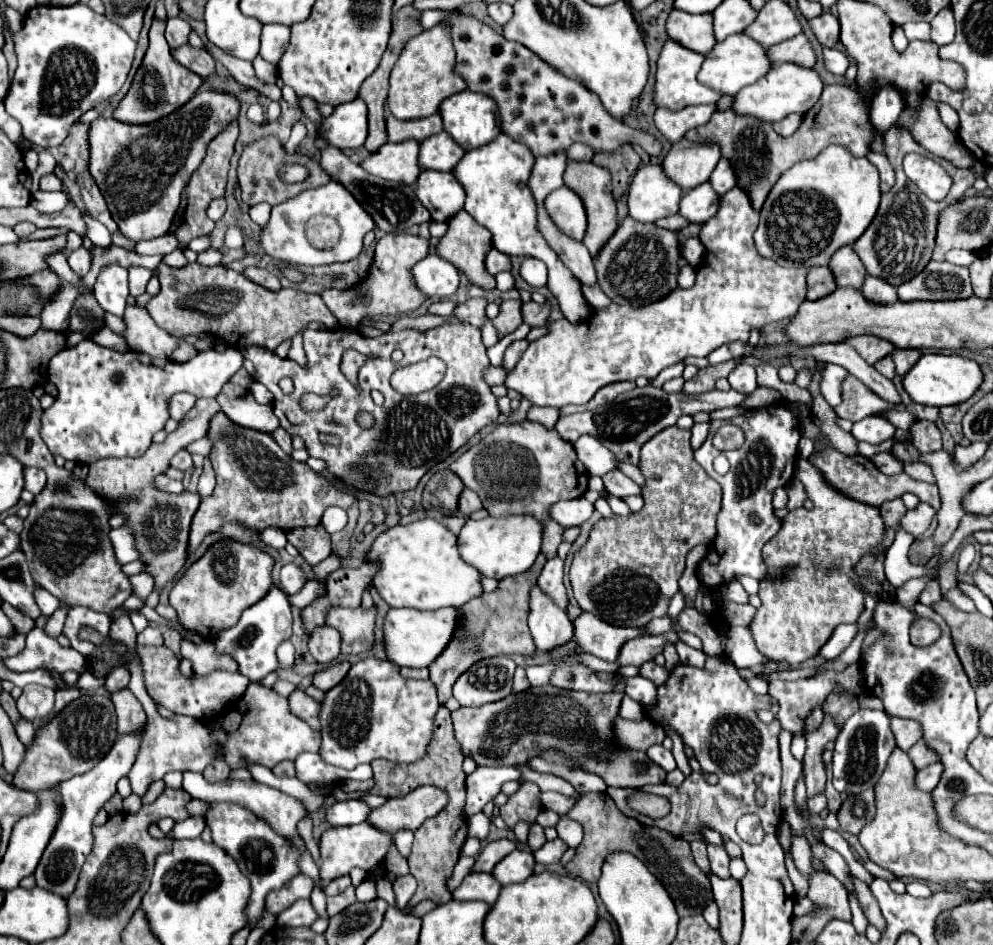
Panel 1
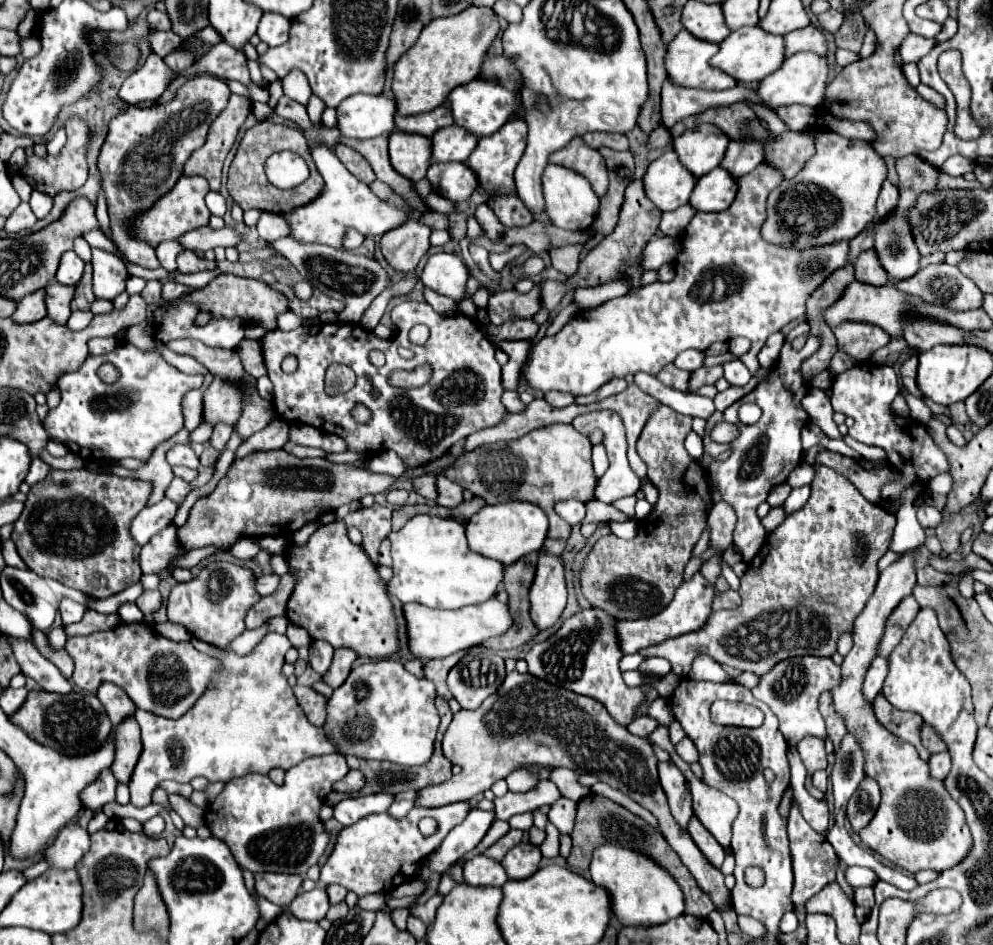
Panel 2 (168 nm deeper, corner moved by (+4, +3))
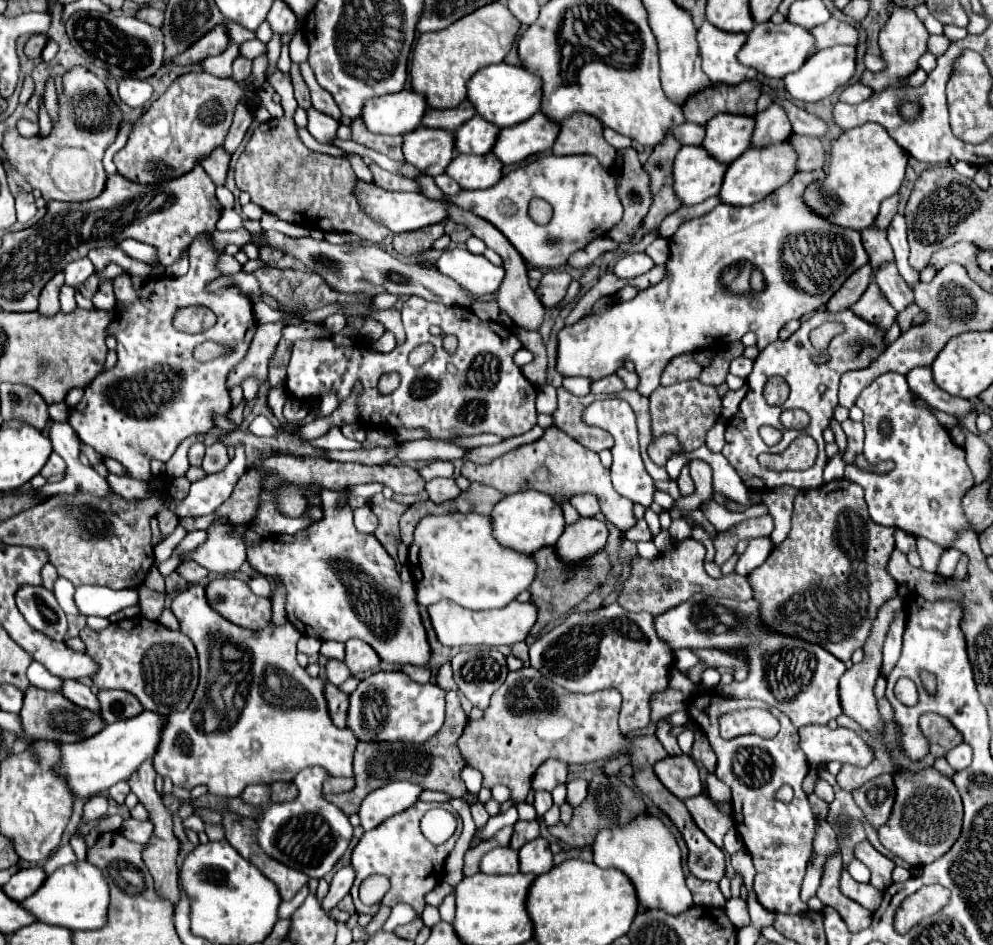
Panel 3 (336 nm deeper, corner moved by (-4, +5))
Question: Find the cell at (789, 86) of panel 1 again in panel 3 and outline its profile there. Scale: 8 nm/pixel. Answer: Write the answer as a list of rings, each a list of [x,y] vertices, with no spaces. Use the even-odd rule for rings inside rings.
[[[834,45],[830,49],[816,51],[808,57],[808,61],[794,73],[784,77],[786,91],[800,101],[820,101],[824,97],[830,97],[838,87],[844,87],[856,71],[856,47],[852,45]]]

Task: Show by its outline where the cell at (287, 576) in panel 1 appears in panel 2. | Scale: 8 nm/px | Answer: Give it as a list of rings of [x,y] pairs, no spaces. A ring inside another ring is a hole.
[[[272,573],[270,575],[262,575],[262,577],[256,579],[256,591],[260,595],[272,595],[276,591],[278,583],[280,583],[280,577],[274,577]]]

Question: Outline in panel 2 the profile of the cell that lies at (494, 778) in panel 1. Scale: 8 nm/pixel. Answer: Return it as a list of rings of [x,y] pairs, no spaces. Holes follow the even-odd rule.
[[[456,801],[444,807],[434,807],[434,809],[414,807],[402,821],[392,819],[388,813],[364,817],[362,821],[348,825],[338,833],[336,845],[320,871],[318,885],[326,887],[330,883],[340,883],[346,889],[354,891],[356,895],[390,891],[400,881],[408,879],[414,873],[414,865],[420,863],[426,855],[430,855],[430,851],[444,841],[448,831],[454,829],[470,813],[470,809],[472,805],[468,801]],[[424,817],[434,817],[434,821],[438,823],[438,829],[434,835],[420,833],[418,823]],[[396,875],[402,875],[402,879],[394,879]]]

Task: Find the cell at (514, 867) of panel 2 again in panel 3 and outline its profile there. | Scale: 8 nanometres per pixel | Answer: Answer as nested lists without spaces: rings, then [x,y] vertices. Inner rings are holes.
[[[536,837],[520,849],[520,871],[542,875],[552,869],[552,851],[546,839]]]

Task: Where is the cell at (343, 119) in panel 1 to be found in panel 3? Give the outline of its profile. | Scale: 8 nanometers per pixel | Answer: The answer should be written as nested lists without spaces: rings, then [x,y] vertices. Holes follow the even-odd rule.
[[[404,89],[398,93],[370,99],[364,105],[362,119],[372,133],[406,135],[420,127],[426,109],[428,103],[422,93]]]

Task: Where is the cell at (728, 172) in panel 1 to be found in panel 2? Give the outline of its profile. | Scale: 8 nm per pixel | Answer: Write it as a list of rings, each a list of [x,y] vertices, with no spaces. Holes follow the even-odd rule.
[[[730,141],[720,167],[726,169],[734,179],[738,179],[756,169],[762,163],[762,159],[764,159],[764,149],[760,143]]]

